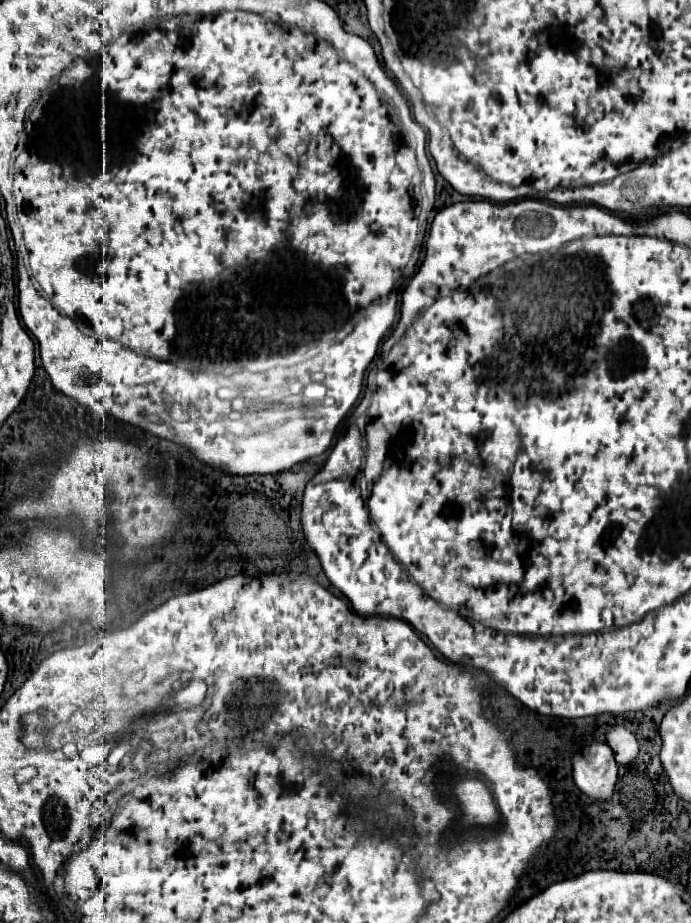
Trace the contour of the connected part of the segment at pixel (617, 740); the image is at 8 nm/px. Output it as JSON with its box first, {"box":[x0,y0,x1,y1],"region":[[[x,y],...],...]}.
{"box":[607,726,639,764],"region":[[[613,726],[607,732],[607,744],[611,746],[617,764],[631,764],[639,752],[635,736],[625,726]]]}

